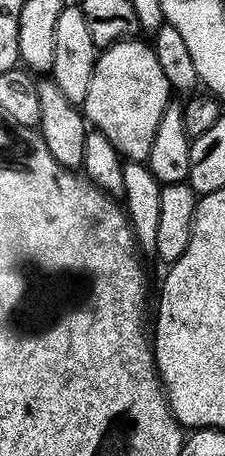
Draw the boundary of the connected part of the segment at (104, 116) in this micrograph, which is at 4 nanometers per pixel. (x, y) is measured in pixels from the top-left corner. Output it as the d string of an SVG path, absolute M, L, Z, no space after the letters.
M129 38L118 44L111 44L96 57L94 74L90 74L90 90L82 105L82 115L95 131L101 132L120 153L125 161L147 161L150 146L154 142L154 133L158 131L158 122L170 102L170 89L162 66L154 54L151 43L140 41L140 38Z

